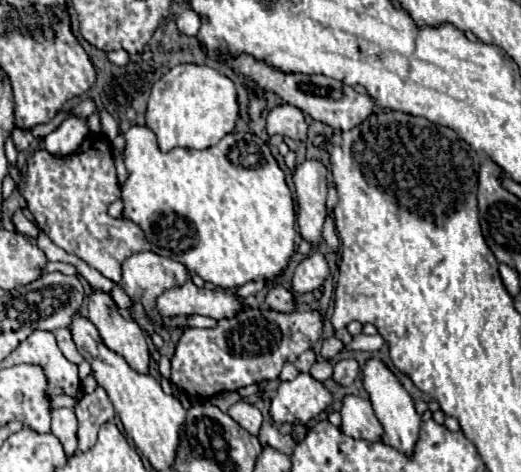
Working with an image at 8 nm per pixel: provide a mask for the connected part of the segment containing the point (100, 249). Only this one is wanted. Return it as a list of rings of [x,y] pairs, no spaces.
[[[88,134],[86,140],[78,146],[78,150],[70,156],[52,156],[46,150],[38,150],[28,158],[26,176],[22,176],[22,196],[28,202],[28,210],[34,214],[36,224],[40,230],[62,250],[68,254],[76,254],[86,264],[96,268],[102,276],[110,278],[112,282],[122,280],[122,262],[136,252],[150,250],[150,244],[144,232],[130,220],[112,218],[108,216],[108,204],[120,196],[120,184],[116,178],[116,168],[110,154],[110,142],[104,134]]]

